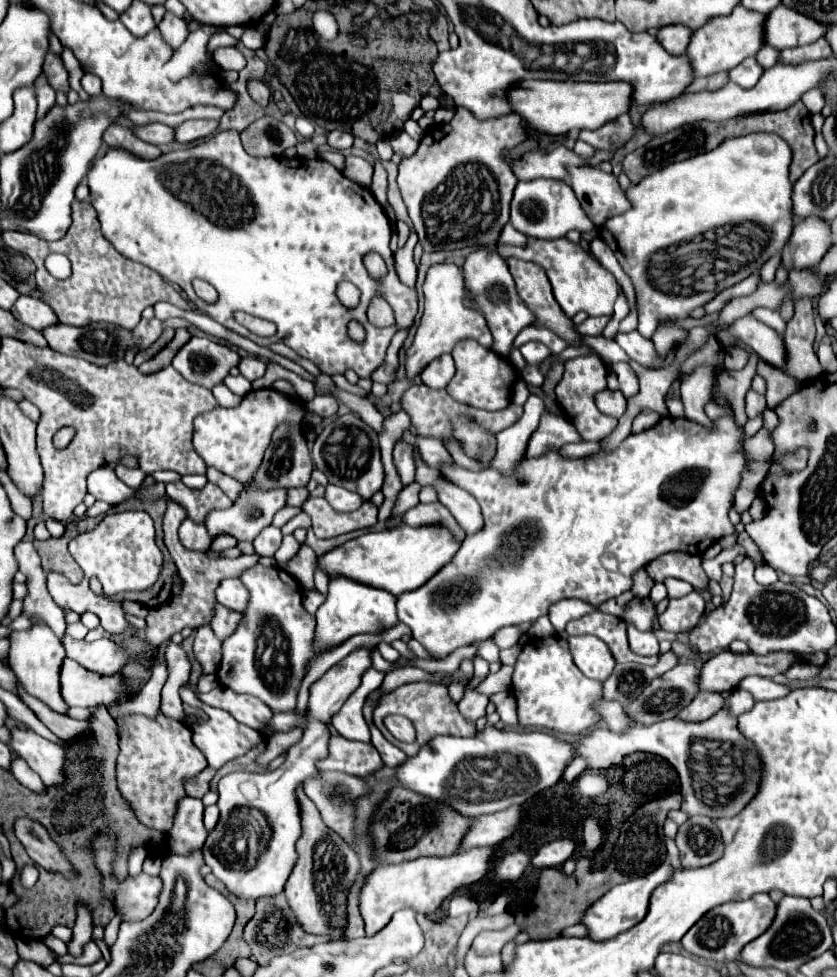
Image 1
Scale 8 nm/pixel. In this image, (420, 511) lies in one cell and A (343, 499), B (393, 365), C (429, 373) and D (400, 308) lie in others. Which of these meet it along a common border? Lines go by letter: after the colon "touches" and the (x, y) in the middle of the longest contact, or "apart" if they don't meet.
A: apart
B: apart
C: apart
D: apart

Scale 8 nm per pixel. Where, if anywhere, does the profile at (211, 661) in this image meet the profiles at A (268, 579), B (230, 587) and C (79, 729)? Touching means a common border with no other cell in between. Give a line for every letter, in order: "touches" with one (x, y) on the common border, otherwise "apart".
A: touches (221, 656)
B: apart
C: apart

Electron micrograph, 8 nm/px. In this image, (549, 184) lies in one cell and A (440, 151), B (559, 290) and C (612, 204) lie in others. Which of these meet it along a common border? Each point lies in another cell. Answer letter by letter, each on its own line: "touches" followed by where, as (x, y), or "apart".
A: touches (511, 199)
B: touches (545, 239)
C: touches (580, 204)

